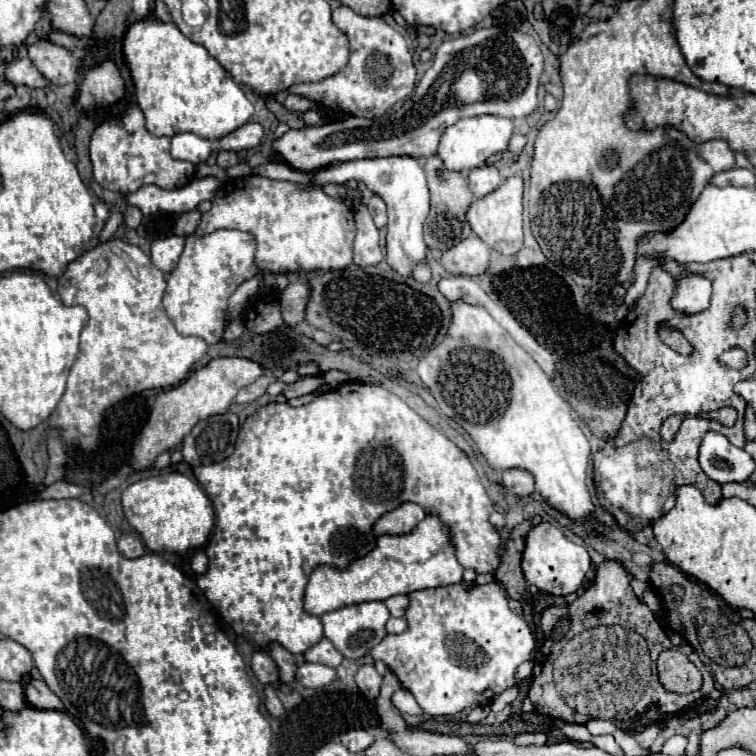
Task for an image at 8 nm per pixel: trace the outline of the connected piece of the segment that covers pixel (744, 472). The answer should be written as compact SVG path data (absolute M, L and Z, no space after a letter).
M713 430L705 432L701 440L699 464L703 472L719 484L745 482L755 470L753 458L743 448L733 446L723 434Z

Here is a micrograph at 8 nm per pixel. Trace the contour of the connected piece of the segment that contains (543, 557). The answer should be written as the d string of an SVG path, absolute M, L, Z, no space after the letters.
M539 522L533 530L529 530L529 534L525 538L521 568L523 568L525 580L529 584L533 584L539 590L549 592L549 594L567 596L581 586L587 570L591 568L591 558L589 558L587 550L581 544L571 542L563 534L561 528L557 528L551 522Z

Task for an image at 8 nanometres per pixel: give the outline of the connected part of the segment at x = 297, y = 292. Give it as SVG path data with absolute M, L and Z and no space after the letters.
M303 278L291 282L279 294L279 306L281 306L281 314L283 314L285 324L295 326L295 324L303 322L307 296L309 296L309 288L307 288L307 280L303 280Z

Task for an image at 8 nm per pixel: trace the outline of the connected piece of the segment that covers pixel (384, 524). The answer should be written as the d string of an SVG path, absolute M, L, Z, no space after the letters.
M401 504L399 508L395 508L393 512L389 512L387 516L381 516L377 522L375 522L375 528L373 532L377 536L383 536L383 534L391 534L391 536L403 536L403 534L409 534L413 532L413 528L425 518L425 512L417 506L417 504Z

